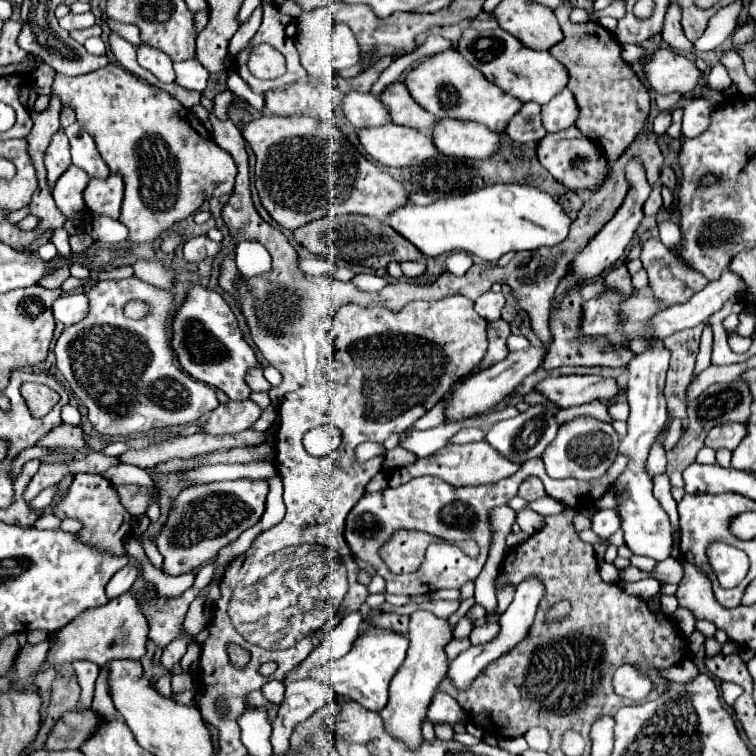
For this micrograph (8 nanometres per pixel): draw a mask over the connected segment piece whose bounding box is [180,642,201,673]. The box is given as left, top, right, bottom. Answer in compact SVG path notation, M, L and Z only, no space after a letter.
M196 642L188 645L187 652L180 660L180 665L184 672L188 673L190 666L196 660L199 660L201 654L201 646Z

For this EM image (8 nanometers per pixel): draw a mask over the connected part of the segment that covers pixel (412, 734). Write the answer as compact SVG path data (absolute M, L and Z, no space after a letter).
M416 611L410 615L408 639L410 649L406 661L390 683L390 705L382 709L380 717L384 719L384 729L388 731L388 735L406 743L408 749L418 749L418 745L422 743L422 723L426 719L426 711L440 681L448 673L450 661L444 647L454 639L454 627L448 623L448 619L438 619L430 611Z

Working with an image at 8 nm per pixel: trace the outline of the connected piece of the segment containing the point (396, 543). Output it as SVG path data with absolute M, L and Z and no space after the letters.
M398 531L388 545L380 549L382 559L386 561L388 569L394 573L410 573L418 569L418 563L424 561L424 553L436 537L418 531Z

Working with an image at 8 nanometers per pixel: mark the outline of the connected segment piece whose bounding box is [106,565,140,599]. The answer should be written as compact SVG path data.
M134 565L122 567L122 569L108 581L108 585L106 585L106 597L108 597L108 599L114 599L114 597L130 591L130 589L132 589L132 583L138 579L138 575L140 575L140 571L138 571Z

